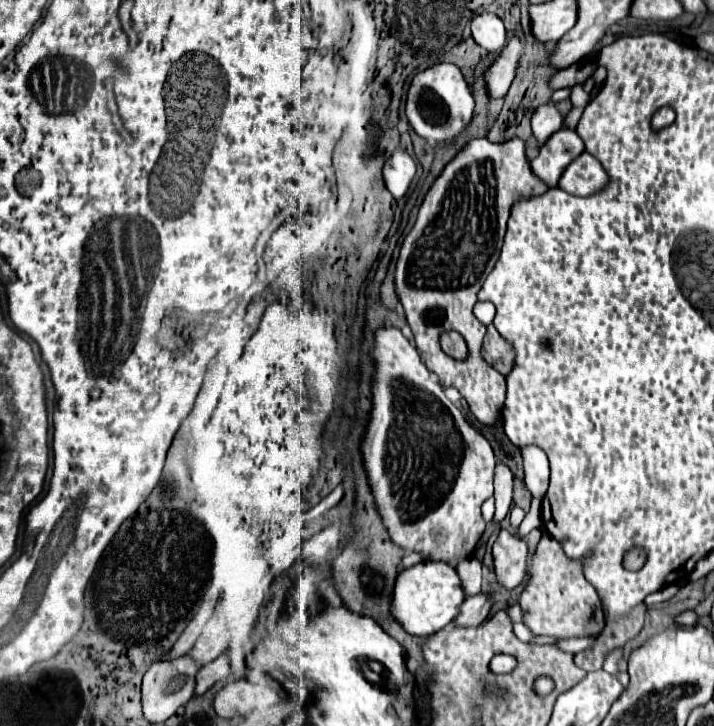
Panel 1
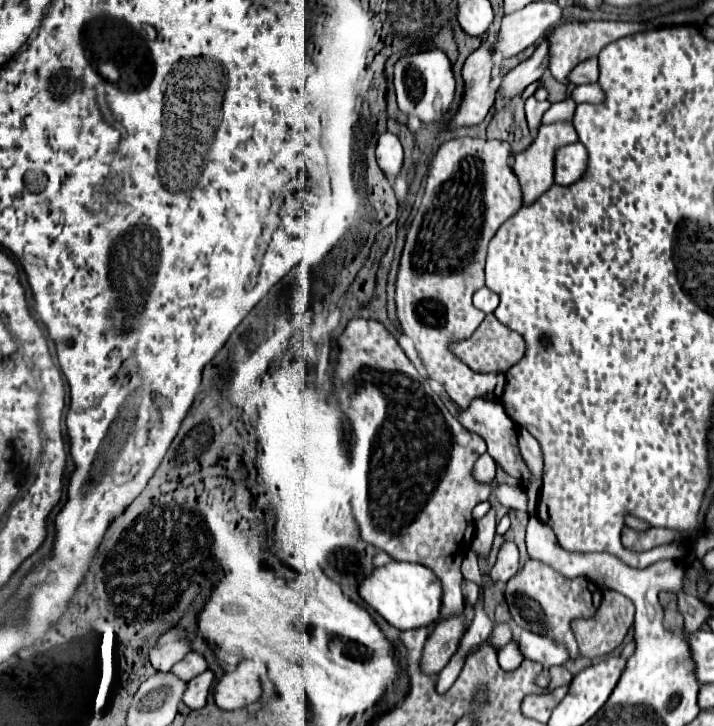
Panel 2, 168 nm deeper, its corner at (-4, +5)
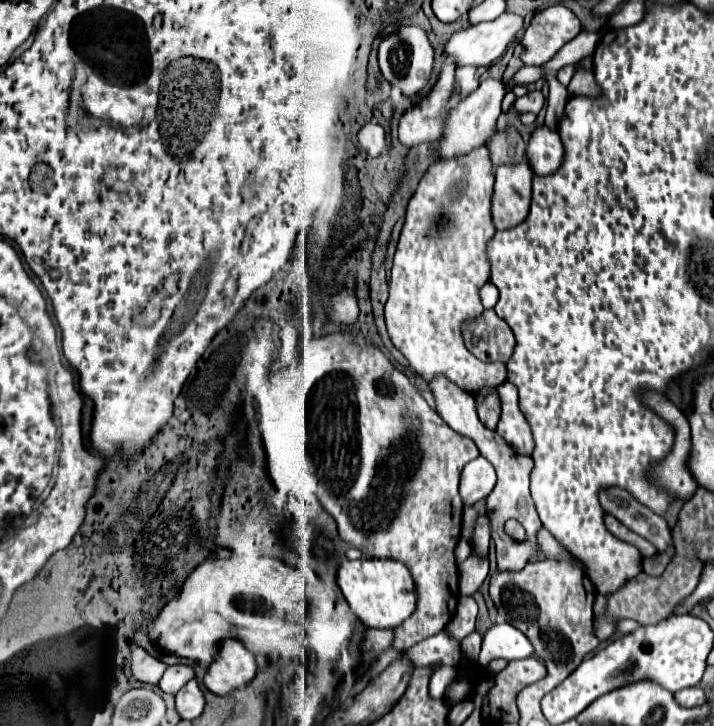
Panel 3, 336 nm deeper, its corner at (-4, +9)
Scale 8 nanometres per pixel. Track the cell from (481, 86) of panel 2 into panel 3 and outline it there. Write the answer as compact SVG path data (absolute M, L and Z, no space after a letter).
M448 59L438 75L438 81L430 89L430 93L412 109L406 109L398 121L398 139L404 147L414 147L418 143L432 143L440 139L446 109L442 105L448 103L454 89L454 69L456 65Z

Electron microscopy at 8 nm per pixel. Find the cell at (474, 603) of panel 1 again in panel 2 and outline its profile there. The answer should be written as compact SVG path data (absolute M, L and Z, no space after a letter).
M464 611L440 621L434 627L432 637L428 637L424 647L424 657L422 657L424 673L440 673L448 665L452 655L458 651L464 633L466 633Z

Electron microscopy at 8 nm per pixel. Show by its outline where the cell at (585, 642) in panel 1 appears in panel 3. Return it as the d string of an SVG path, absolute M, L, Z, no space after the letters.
M494 623L494 627L484 633L476 665L486 669L492 659L506 659L506 655L510 655L510 661L526 659L534 655L534 649L526 635L520 633L516 627L508 623Z

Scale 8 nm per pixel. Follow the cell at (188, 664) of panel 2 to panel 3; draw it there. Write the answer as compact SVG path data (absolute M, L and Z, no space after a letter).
M172 665L164 671L162 675L162 681L158 681L158 687L162 693L178 693L190 679L194 677L194 671L186 665Z

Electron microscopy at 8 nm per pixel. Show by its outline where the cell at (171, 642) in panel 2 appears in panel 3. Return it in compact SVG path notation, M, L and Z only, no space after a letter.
M134 649L132 651L132 675L136 681L146 683L146 685L156 685L166 671L166 665L154 657L150 657L144 649Z

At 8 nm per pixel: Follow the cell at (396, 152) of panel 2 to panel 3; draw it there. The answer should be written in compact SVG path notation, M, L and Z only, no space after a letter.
M366 123L360 131L358 131L358 143L360 147L370 155L370 157L378 157L384 149L386 149L386 139L384 139L384 129L376 123Z

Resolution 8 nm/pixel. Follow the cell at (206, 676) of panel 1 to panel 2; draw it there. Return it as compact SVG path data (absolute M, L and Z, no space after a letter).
M204 671L200 673L198 677L194 677L190 683L188 683L188 689L182 697L182 701L190 707L190 709L200 709L206 705L206 699L208 699L208 693L210 693L210 687L212 687L212 681L214 681L214 671Z

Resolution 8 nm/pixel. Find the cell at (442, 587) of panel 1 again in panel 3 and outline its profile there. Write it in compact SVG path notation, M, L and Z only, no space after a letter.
M368 559L344 561L336 571L336 585L348 601L356 619L366 627L394 629L400 621L408 619L416 609L416 593L410 571L392 559Z

